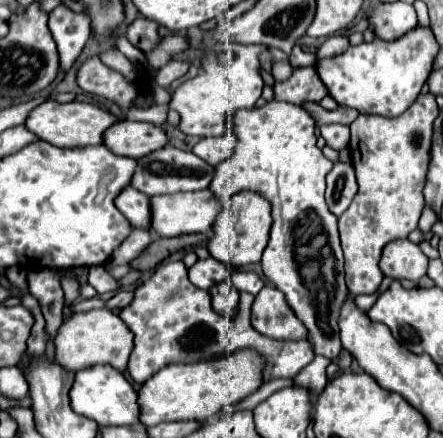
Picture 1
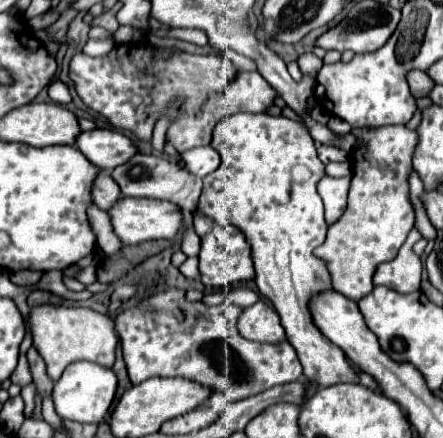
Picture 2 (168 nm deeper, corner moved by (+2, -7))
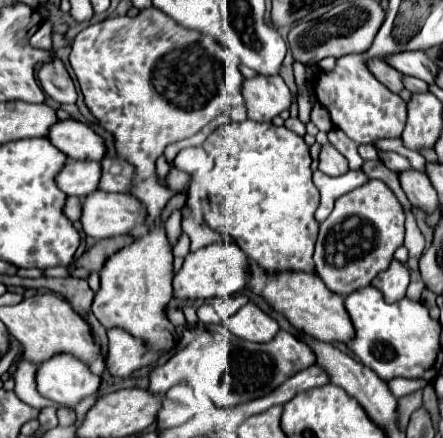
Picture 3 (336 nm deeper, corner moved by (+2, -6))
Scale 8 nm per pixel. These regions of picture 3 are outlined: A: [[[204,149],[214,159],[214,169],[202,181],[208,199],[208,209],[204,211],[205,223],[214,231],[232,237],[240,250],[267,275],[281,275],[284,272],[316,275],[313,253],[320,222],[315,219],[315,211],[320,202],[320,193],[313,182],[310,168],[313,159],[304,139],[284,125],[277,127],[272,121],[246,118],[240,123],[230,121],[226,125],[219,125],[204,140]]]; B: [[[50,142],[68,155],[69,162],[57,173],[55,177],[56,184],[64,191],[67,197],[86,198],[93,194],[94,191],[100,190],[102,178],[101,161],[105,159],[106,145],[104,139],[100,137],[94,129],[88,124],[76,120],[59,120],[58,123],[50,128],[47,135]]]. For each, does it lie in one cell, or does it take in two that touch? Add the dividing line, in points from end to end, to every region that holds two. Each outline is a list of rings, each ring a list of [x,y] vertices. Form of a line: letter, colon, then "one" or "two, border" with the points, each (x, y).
A: one
B: two, border (69, 160), (85, 161), (100, 162)

